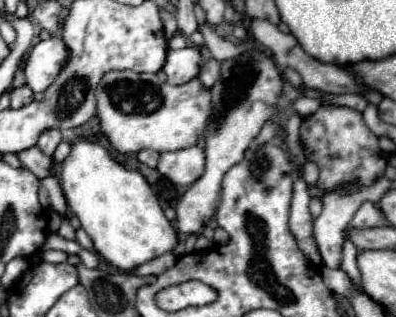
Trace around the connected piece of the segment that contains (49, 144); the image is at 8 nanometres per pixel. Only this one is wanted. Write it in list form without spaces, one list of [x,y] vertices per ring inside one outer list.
[[[47,130],[47,132],[41,134],[37,146],[39,146],[39,150],[41,150],[43,154],[53,156],[55,148],[59,146],[59,142],[61,142],[61,130]]]

